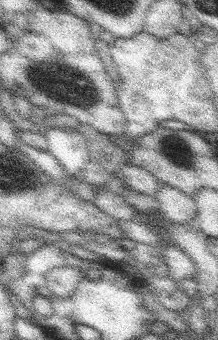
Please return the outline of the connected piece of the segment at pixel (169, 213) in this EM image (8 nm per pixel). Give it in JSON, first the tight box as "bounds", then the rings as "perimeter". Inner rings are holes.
{"bounds":[156,184,198,224],"perimeter":[[[162,184],[156,200],[162,216],[172,224],[192,224],[198,218],[196,200],[168,184]]]}

